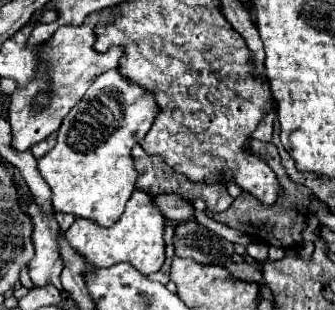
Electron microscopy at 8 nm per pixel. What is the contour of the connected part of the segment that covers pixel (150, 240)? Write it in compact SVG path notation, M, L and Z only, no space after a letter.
M134 191L130 203L126 203L126 211L114 225L98 227L88 219L76 219L64 233L64 237L70 243L70 247L76 249L76 253L80 253L86 259L86 263L90 263L94 269L112 267L114 263L130 263L142 275L148 277L160 271L164 263L164 223L166 217L162 217L162 213L154 207L152 195L144 191Z

